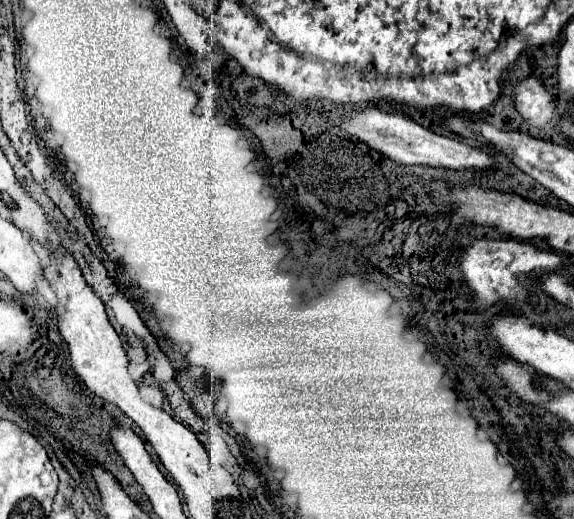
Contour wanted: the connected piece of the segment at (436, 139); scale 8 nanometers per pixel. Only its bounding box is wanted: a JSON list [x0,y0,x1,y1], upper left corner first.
[335,106,491,170]

